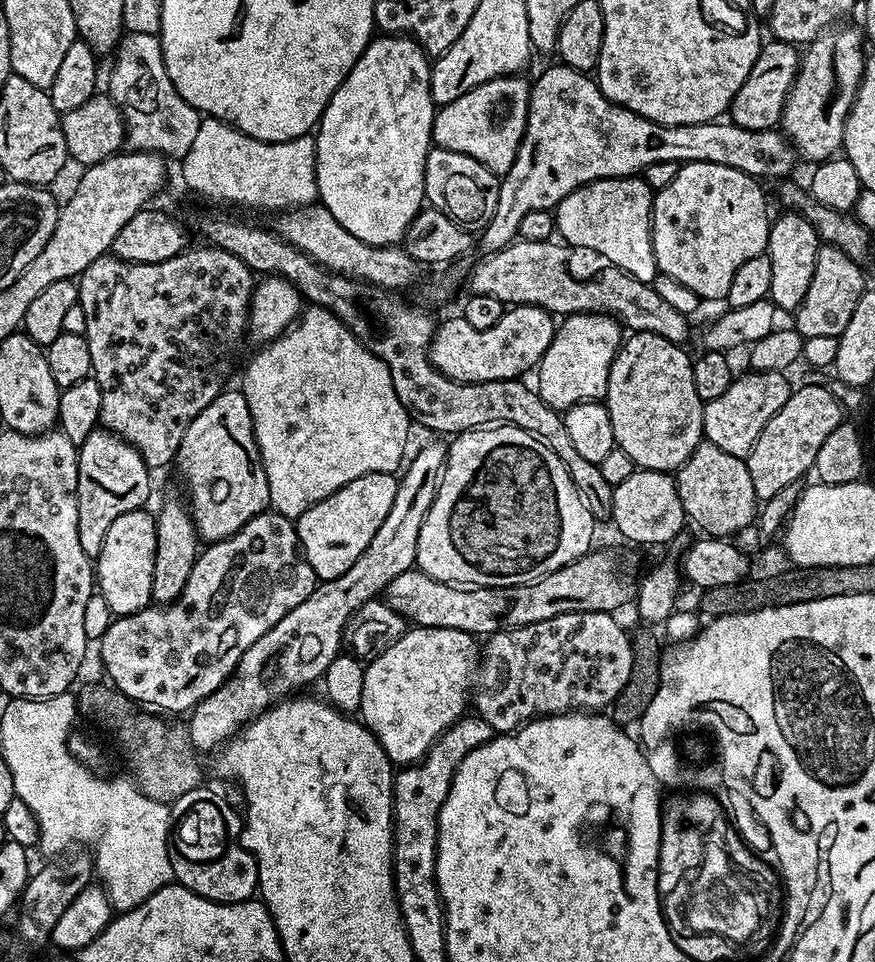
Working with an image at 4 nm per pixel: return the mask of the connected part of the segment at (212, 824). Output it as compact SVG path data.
M199 786L170 805L168 853L175 883L207 900L239 904L258 892L256 859L240 843L242 816L216 792Z

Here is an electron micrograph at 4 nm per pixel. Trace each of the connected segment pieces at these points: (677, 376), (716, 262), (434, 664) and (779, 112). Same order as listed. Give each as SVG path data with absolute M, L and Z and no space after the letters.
M637 332L629 337L621 343L608 379L606 407L613 426L615 447L626 450L637 469L672 474L704 440L705 401L700 400L698 390L694 390L693 357L687 356L681 345L671 344L666 338L649 332Z
M714 162L681 164L678 174L674 174L674 182L670 182L670 186L659 189L652 201L652 249L656 255L657 269L665 276L678 278L682 286L690 286L690 290L694 290L694 294L698 294L705 301L723 301L730 290L730 281L734 279L734 274L738 274L738 266L742 266L742 262L750 262L750 258L765 255L768 246L770 215L768 216L768 204L764 201L764 192L760 189L760 184L761 181L757 177L747 176L742 170L734 170L730 166L722 166Z
M412 626L367 661L358 712L368 731L376 736L382 750L396 766L411 766L424 759L434 741L455 720L465 715L470 704L470 685L478 668L478 640L471 632L453 628Z
M769 39L761 47L760 56L754 62L746 82L742 82L738 94L734 94L730 109L731 123L746 130L775 129L784 119L784 103L790 94L793 82L796 81L800 58L801 53L797 45Z

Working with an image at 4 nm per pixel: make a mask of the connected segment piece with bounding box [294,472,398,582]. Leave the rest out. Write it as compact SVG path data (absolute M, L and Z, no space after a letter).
M371 472L362 478L354 478L346 486L342 486L334 494L330 494L322 502L310 506L301 516L295 517L296 538L298 547L305 560L314 570L317 581L323 582L338 578L344 571L349 570L358 556L370 545L370 540L390 513L394 503L397 477L391 472Z

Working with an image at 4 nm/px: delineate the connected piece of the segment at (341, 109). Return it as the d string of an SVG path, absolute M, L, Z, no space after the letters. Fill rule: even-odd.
M407 34L377 35L369 40L366 50L358 58L358 62L354 62L350 74L341 82L338 90L334 90L330 102L320 115L320 123L314 132L316 141L316 194L322 207L330 210L330 214L334 214L334 218L338 222L342 222L342 226L346 226L346 230L350 230L350 234L354 234L354 238L362 238L362 242L380 247L399 245L407 234L409 226L414 222L416 215L420 213L421 208L425 207L424 167L429 151L434 144L432 123L434 123L438 111L438 106L432 101L431 77L432 64L429 57L411 36Z

